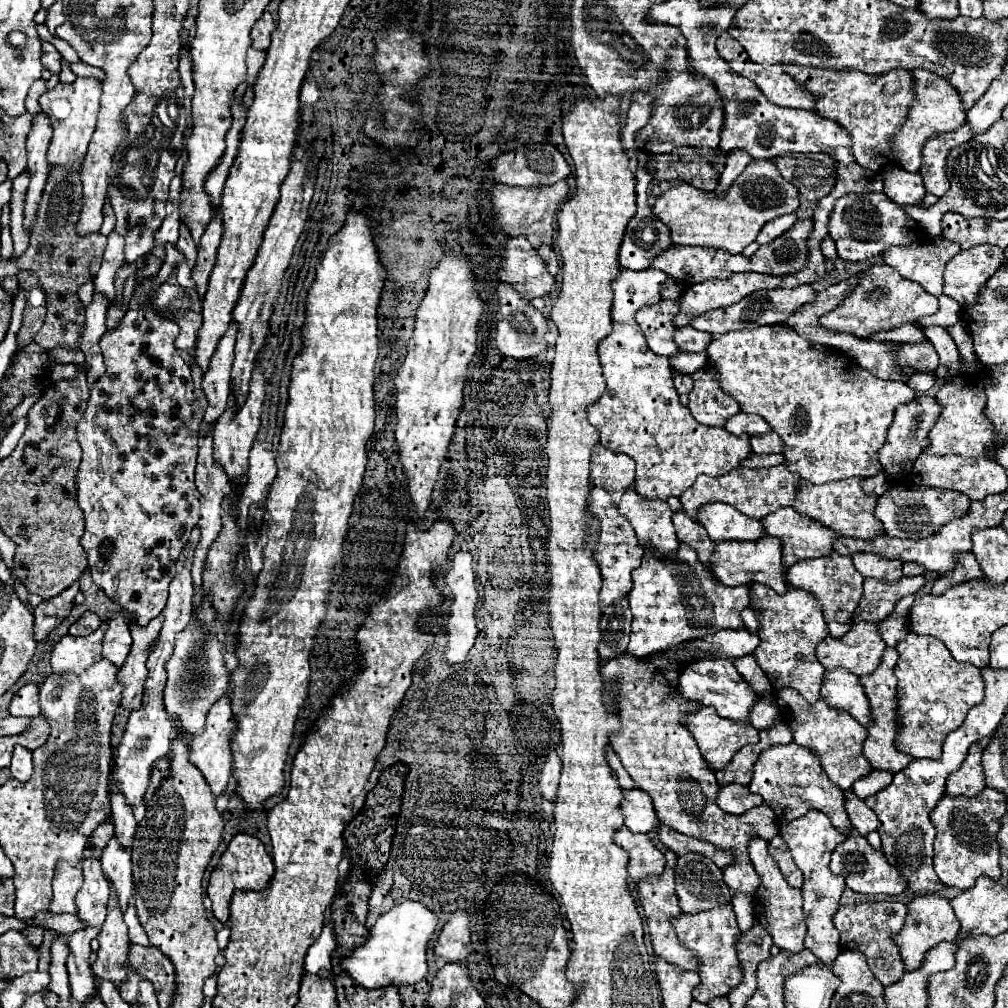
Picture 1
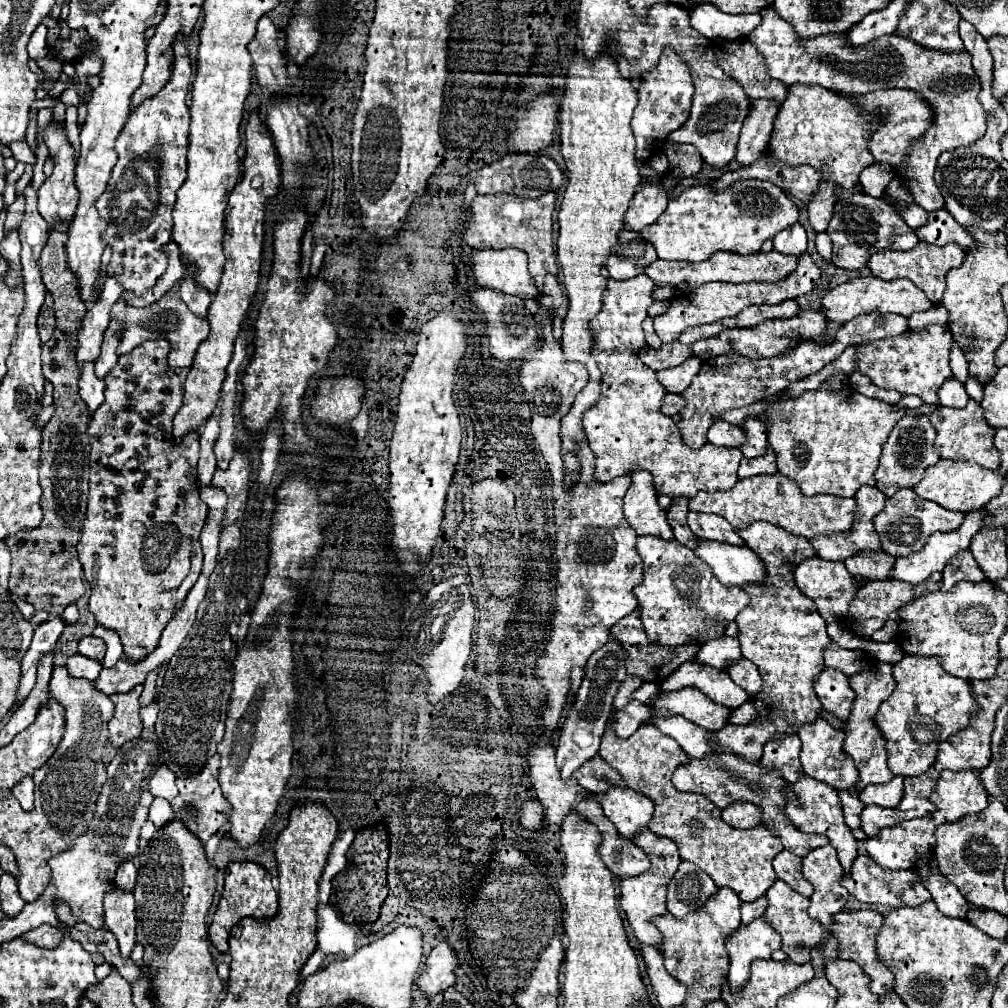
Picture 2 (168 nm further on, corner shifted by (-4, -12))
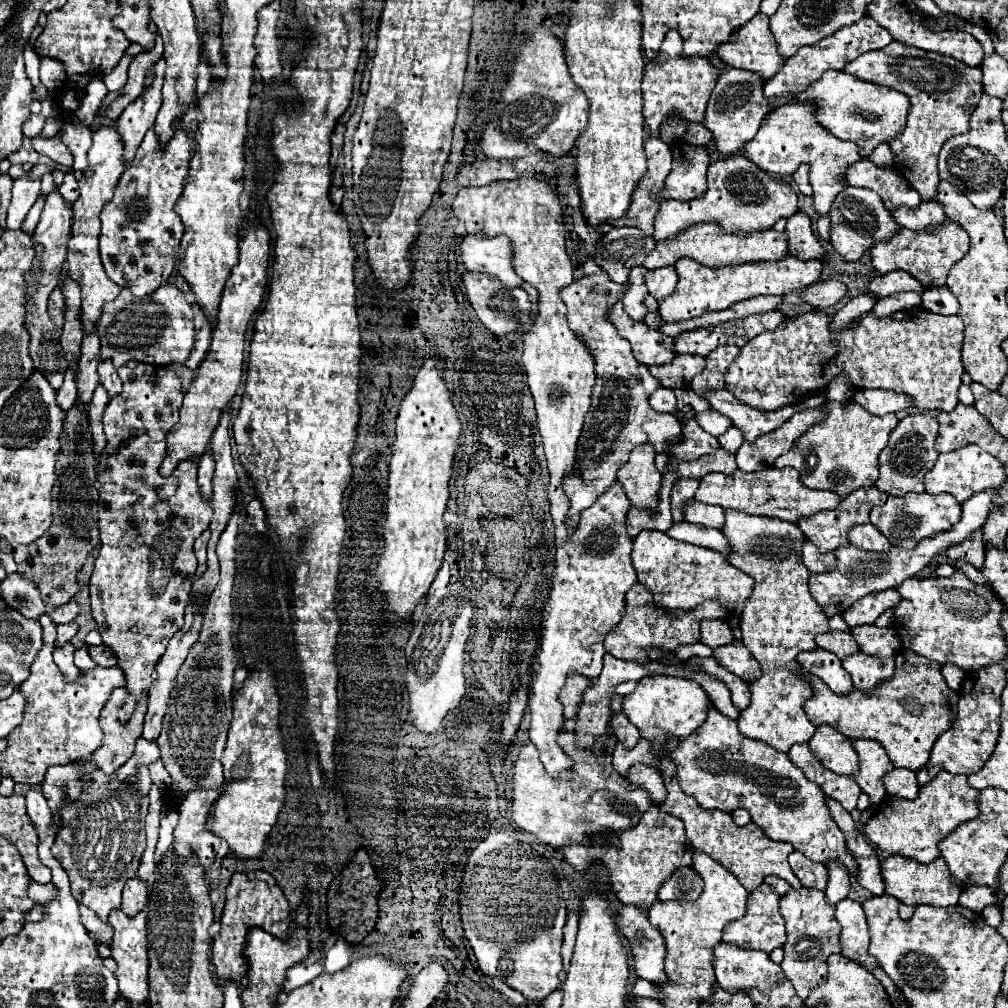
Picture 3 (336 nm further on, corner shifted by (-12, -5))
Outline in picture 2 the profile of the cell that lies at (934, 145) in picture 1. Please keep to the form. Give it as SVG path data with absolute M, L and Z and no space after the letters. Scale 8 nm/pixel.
M765 8L761 12L761 16L763 16L763 22L747 38L765 56L767 72L771 78L781 80L787 86L791 86L791 84L819 84L827 90L829 88L841 90L845 94L847 92L849 94L851 92L865 94L865 92L881 90L881 88L903 88L903 90L913 90L929 104L929 108L933 108L933 124L931 124L929 132L923 132L923 136L919 140L913 140L913 144L903 160L903 168L897 170L897 176L901 178L903 186L909 188L909 192L913 194L915 204L919 204L923 210L933 212L933 210L943 208L943 204L945 204L943 196L933 180L933 172L935 172L939 154L945 150L955 150L959 146L969 146L985 134L985 110L977 100L979 78L971 66L971 54L969 52L935 52L929 48L919 48L919 44L905 40L897 34L881 36L873 44L867 44L863 48L847 48L847 44L843 44L845 38L843 36L835 38L835 34L819 36L815 40L801 40L799 36L795 36L797 32L791 28L791 24L781 20L773 8Z

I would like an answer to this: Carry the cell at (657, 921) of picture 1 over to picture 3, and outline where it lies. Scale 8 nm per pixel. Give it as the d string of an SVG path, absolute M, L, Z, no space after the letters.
M655 805L643 813L643 819L629 831L619 831L617 837L621 839L619 849L601 847L601 845L567 845L563 847L563 853L569 863L577 871L585 871L591 861L603 861L603 865L609 869L609 881L613 885L613 891L619 901L625 905L633 905L641 911L647 911L657 901L657 891L661 883L665 883L675 869L679 869L683 863L691 863L693 849L691 843L685 837L683 821L659 811Z

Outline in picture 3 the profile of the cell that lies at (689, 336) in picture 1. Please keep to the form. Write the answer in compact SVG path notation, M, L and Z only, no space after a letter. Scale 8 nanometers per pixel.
M613 305L609 311L609 319L619 329L619 335L623 335L633 349L635 359L645 365L660 365L670 362L676 355L673 337L667 337L661 331L647 329L645 323L633 321L625 311L623 305Z

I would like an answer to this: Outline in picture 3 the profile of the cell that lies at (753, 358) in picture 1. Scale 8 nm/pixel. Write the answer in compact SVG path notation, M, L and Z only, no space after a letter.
M827 401L827 415L821 423L809 427L793 447L777 457L773 467L795 467L801 483L811 489L829 489L847 497L859 487L875 485L879 477L879 453L887 447L891 431L897 427L897 415L871 415L855 401Z

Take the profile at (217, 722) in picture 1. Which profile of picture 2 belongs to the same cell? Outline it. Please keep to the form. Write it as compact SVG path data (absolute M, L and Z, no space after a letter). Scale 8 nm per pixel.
M215 754L199 774L189 776L189 778L179 778L177 780L179 796L171 802L171 808L177 820L181 820L187 826L187 830L193 832L203 844L225 824L227 812L229 812L229 802L221 794L217 772L219 772L219 754Z

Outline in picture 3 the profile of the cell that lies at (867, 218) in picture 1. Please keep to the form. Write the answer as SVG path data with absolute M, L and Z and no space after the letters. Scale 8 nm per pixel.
M847 187L839 197L835 197L835 205L829 213L831 219L831 245L845 261L859 261L867 249L871 249L877 241L889 241L899 231L901 225L893 219L891 211L885 207L881 197L871 189L863 187Z

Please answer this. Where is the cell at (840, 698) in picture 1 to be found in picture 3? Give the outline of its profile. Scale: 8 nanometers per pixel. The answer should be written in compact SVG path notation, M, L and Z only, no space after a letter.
M813 649L807 653L801 653L799 663L809 671L811 675L817 675L821 681L825 681L837 695L847 695L853 689L853 681L849 673L843 669L841 659L825 649Z

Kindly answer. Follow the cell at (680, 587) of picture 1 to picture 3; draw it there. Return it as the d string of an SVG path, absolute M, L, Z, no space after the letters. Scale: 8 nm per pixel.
M641 531L633 539L631 559L639 575L639 583L653 593L655 605L667 615L691 613L703 601L717 601L729 611L729 615L741 615L743 605L755 585L747 573L725 561L721 553L671 539L663 531Z

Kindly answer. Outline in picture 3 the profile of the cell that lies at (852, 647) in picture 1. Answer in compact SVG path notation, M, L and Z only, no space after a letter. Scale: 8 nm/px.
M829 631L825 635L819 635L815 641L817 641L817 647L835 653L839 659L847 659L847 657L859 653L859 647L857 647L853 635L847 631Z

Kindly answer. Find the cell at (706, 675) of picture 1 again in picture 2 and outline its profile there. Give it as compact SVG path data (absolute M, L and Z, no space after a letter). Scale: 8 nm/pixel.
M683 688L677 692L659 690L659 696L651 700L649 708L651 716L643 720L643 724L655 724L655 716L683 716L685 720L691 720L709 732L723 728L731 712L729 708L709 700L697 688Z

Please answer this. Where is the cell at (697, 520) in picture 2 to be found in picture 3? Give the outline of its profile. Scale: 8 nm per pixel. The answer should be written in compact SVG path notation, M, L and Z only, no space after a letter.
M689 501L685 507L685 521L689 523L699 523L705 527L715 527L723 529L725 525L725 513L721 507L707 505L701 501Z

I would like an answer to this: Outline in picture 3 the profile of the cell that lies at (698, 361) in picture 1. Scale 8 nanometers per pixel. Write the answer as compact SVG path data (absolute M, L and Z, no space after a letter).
M675 355L675 361L667 365L653 365L651 375L669 389L687 389L691 379L705 369L705 359L699 355Z

